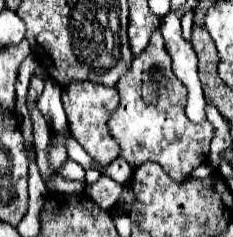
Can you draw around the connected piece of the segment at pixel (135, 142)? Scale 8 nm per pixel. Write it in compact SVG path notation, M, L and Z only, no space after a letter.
M155 29L147 49L133 59L131 69L119 79L119 107L109 119L109 131L119 141L121 157L137 169L145 161L155 161L177 183L185 181L193 169L203 165L209 157L209 143L215 127L209 121L193 123L185 115L187 89L171 69L173 59L165 51L161 29Z

